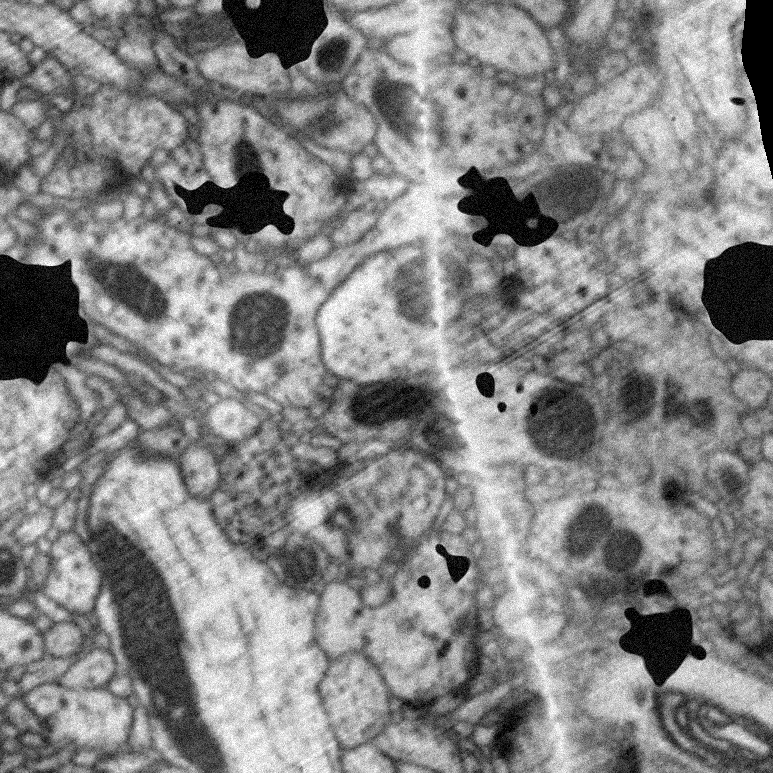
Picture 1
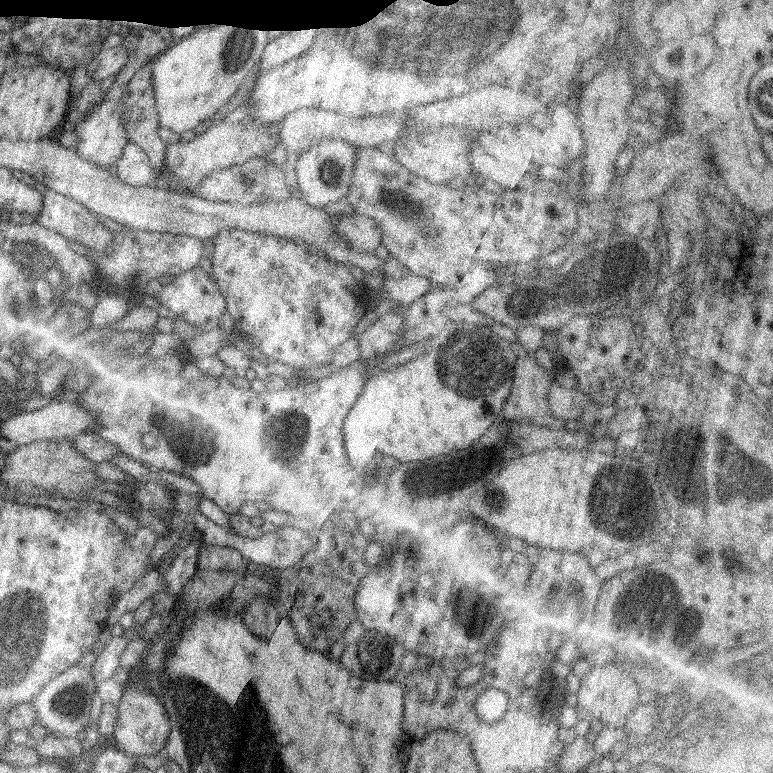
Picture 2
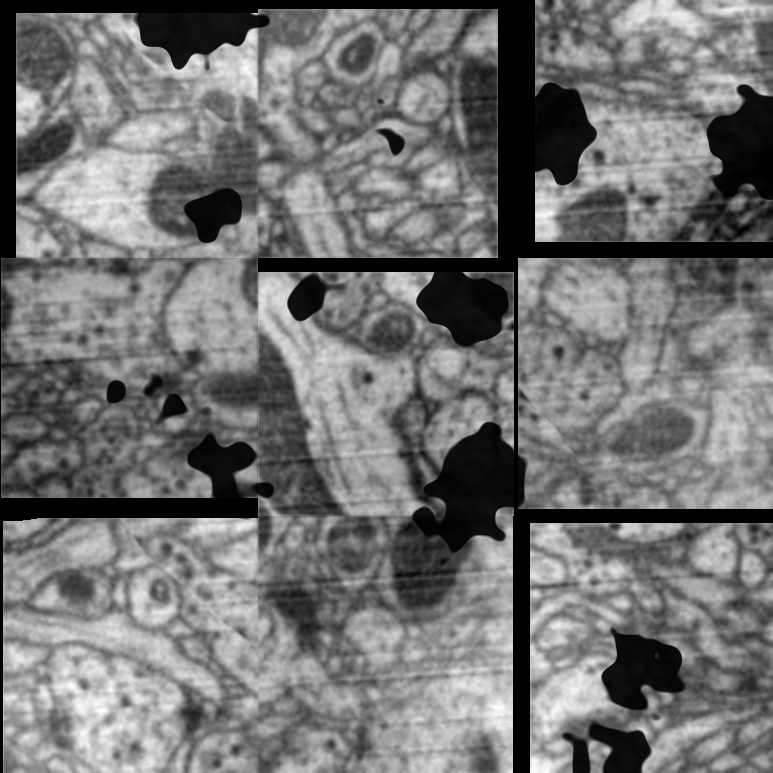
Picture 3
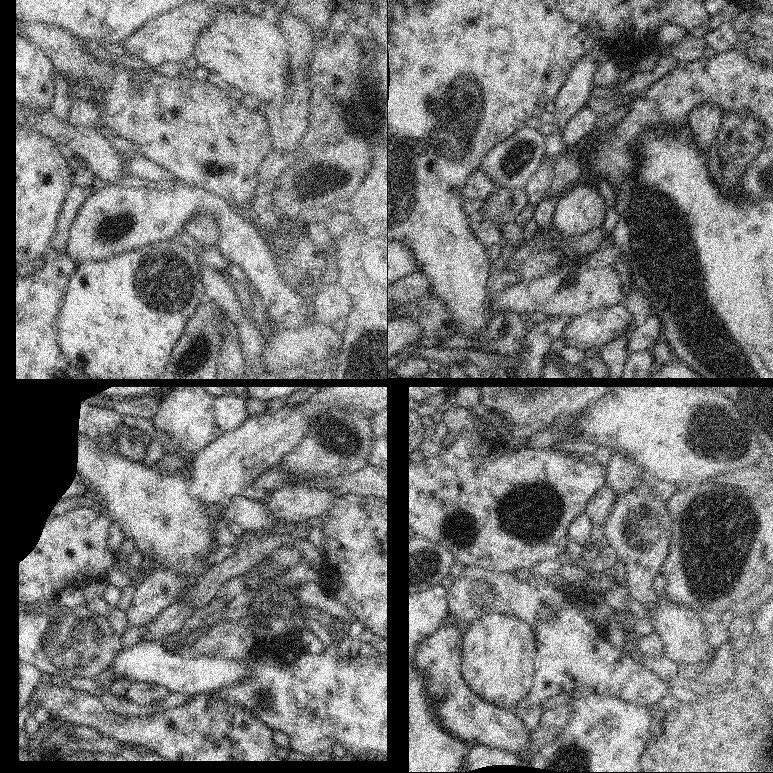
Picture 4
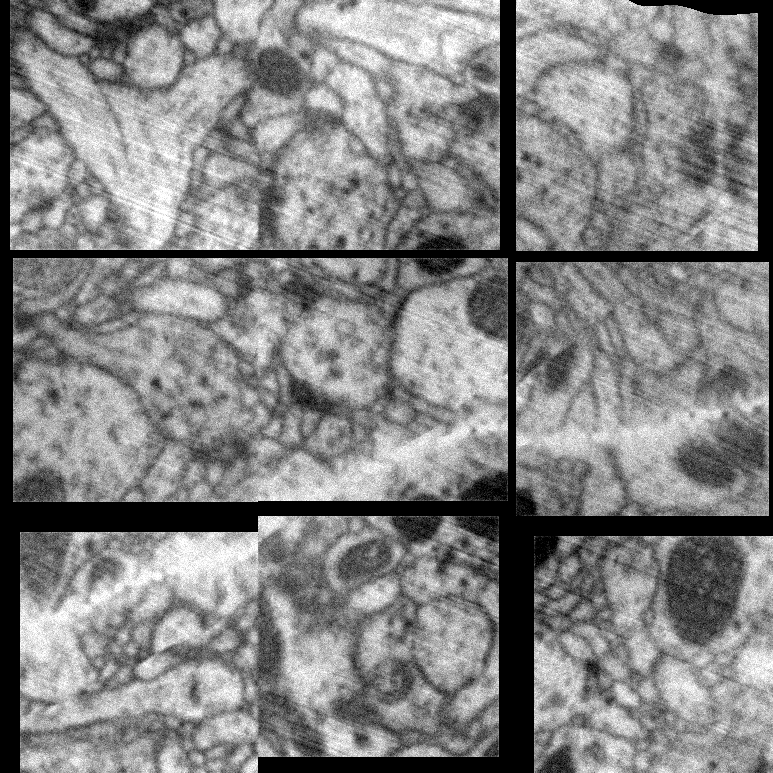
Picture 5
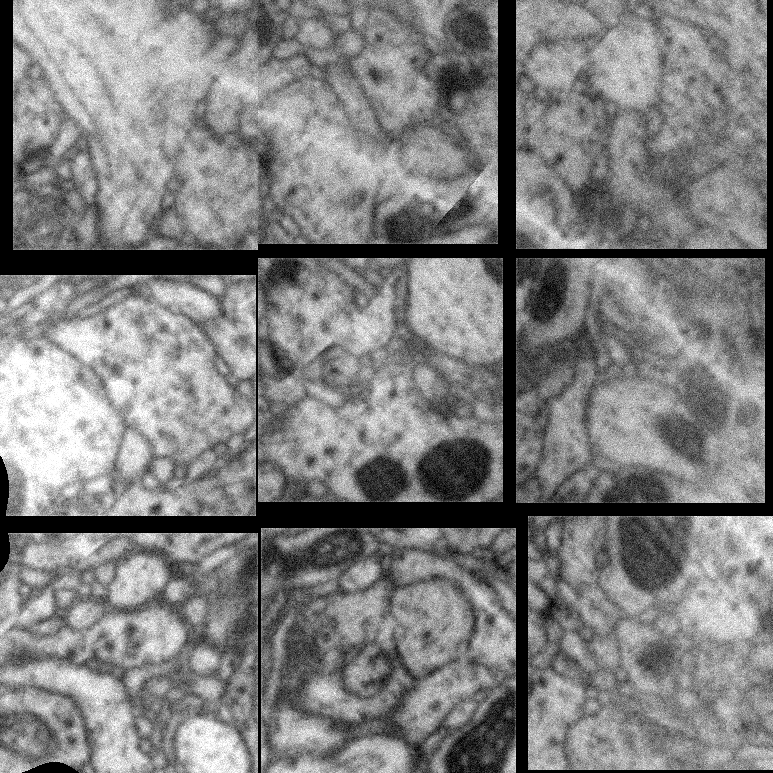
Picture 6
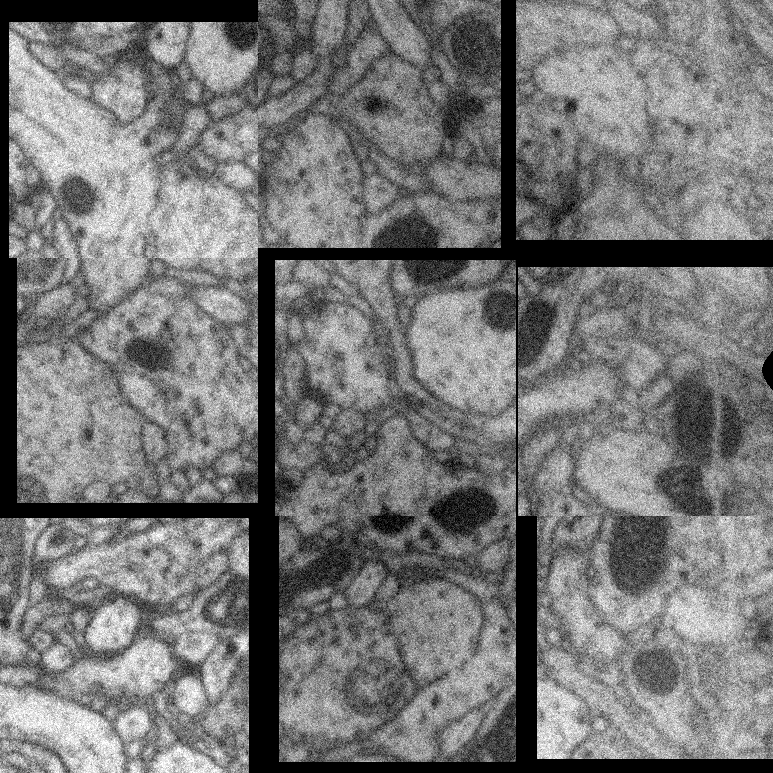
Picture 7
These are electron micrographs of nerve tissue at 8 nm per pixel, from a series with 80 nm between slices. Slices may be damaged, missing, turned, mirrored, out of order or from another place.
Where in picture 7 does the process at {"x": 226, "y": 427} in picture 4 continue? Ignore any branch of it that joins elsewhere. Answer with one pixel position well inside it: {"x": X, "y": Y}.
{"x": 167, "y": 38}

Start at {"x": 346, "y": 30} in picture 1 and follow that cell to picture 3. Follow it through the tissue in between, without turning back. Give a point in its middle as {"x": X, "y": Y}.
{"x": 153, "y": 600}

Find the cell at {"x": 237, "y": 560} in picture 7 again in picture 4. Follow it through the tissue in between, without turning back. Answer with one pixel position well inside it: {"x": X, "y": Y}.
{"x": 705, "y": 122}

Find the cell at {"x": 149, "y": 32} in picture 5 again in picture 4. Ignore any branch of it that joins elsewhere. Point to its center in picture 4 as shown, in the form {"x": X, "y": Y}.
{"x": 185, "y": 426}

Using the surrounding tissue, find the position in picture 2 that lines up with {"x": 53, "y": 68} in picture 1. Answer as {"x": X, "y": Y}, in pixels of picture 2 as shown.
{"x": 56, "y": 203}

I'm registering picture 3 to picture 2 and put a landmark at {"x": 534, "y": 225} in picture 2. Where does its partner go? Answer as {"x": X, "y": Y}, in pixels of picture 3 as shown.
{"x": 576, "y": 388}

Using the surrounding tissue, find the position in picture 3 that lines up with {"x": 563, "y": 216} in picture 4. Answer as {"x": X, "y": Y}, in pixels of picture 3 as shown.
{"x": 405, "y": 105}

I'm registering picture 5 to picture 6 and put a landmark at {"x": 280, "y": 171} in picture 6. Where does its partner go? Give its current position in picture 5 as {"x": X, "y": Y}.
{"x": 289, "y": 210}

